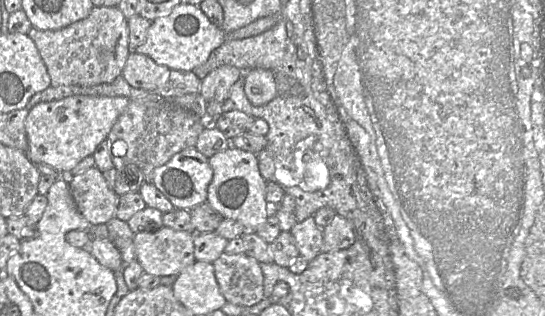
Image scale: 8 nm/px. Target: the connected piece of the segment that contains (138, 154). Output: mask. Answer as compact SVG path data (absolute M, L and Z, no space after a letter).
M149 92L146 96L129 100L107 137L113 165L119 172L138 169L143 181L152 183L156 168L166 164L176 153L196 146L206 122L158 92Z

